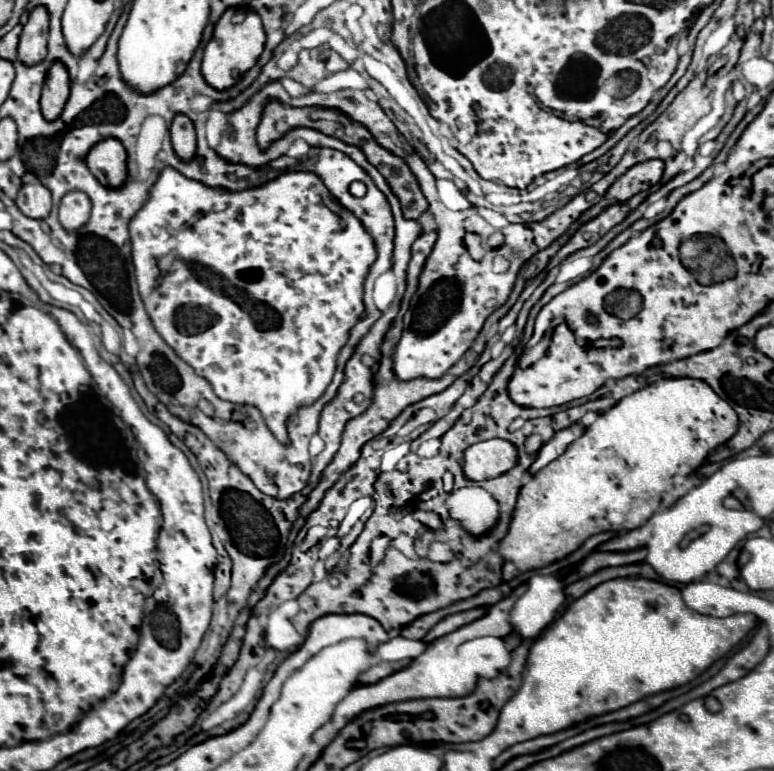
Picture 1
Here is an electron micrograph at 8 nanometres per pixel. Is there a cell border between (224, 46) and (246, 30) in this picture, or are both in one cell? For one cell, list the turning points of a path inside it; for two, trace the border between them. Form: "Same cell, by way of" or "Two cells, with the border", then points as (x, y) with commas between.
Same cell, by way of (237, 41)

